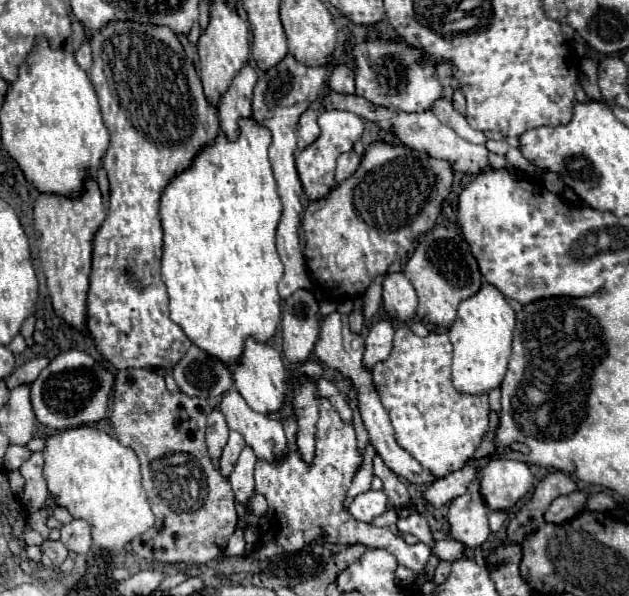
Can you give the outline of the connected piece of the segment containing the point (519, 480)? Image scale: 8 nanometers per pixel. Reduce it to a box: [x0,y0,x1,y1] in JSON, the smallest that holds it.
[481,457,535,509]

